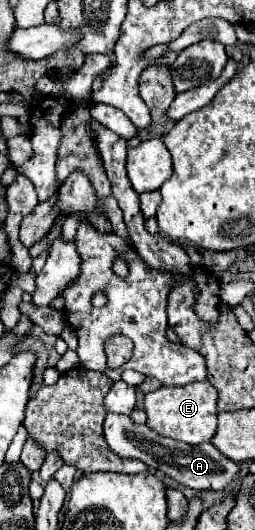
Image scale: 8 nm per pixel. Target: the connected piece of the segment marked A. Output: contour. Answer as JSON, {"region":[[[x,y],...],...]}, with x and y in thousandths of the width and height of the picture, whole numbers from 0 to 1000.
{"region":[[[424,777],[416,792],[408,792],[408,823],[416,823],[416,834],[439,845],[439,853],[455,853],[463,860],[557,868],[573,879],[627,887],[651,898],[667,898],[675,906],[690,906],[698,913],[722,913],[761,925],[863,928],[863,925],[902,921],[918,902],[933,898],[925,872],[910,872],[878,857],[863,857],[824,834],[792,834],[792,838],[753,842],[753,838],[722,838],[722,834],[675,830],[675,826],[620,823],[573,800],[525,800],[502,781]]]}

